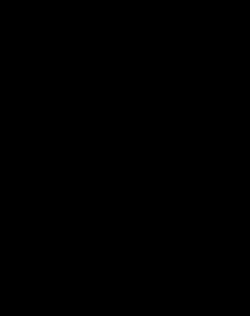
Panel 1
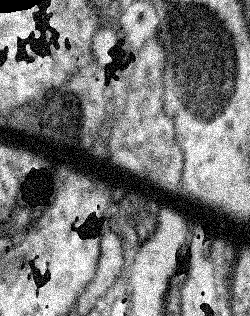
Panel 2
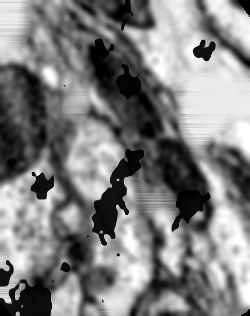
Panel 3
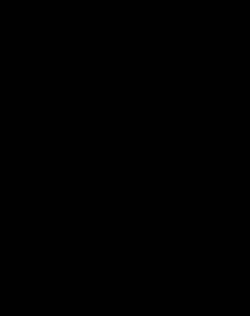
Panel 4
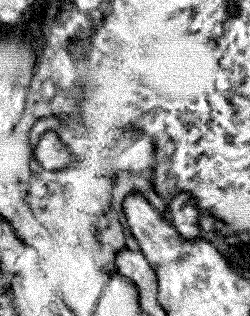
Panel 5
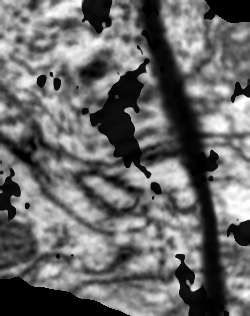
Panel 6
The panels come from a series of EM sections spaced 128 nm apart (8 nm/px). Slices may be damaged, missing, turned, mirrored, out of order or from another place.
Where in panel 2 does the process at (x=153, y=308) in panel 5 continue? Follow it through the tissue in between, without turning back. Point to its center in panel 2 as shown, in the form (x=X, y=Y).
(x=109, y=266)

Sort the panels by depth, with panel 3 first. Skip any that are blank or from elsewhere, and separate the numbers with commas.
3, 2, 5, 6

